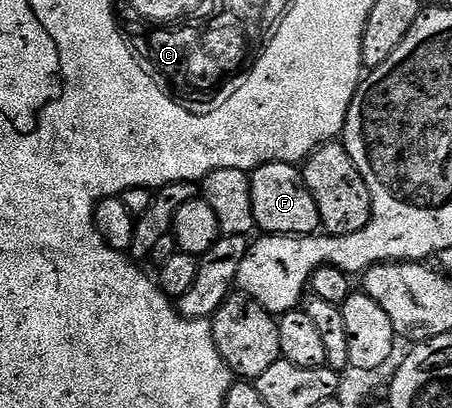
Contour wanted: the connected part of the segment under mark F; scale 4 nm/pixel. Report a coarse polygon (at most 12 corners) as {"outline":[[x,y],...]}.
{"outline":[[292,162],[249,174],[256,229],[313,236],[319,208]]}

